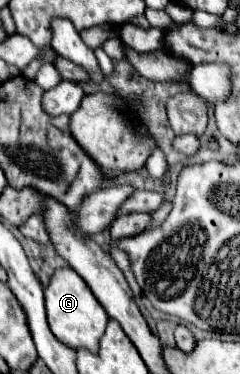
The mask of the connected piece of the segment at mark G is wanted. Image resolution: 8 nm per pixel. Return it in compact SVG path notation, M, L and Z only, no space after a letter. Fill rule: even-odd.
M58 269L50 281L50 285L44 287L46 297L46 313L48 313L48 325L58 341L62 341L70 349L88 349L90 353L98 353L98 341L106 329L108 315L86 285L86 281L74 273L74 269Z

